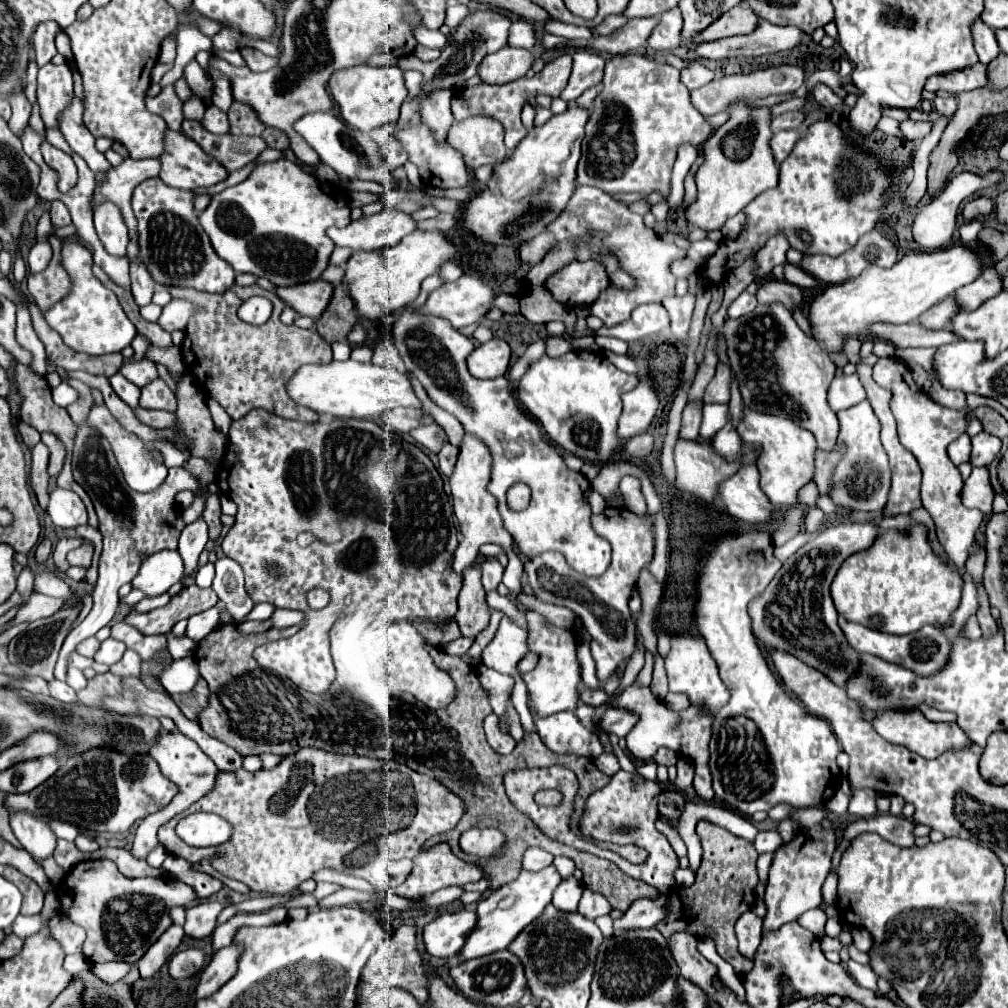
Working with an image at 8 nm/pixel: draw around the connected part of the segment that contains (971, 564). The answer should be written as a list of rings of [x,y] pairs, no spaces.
[[[978,552],[978,554],[974,554],[974,556],[970,556],[970,558],[966,560],[966,572],[970,572],[970,576],[976,578],[976,582],[980,582],[980,584],[982,584],[984,564],[986,564],[984,552]]]

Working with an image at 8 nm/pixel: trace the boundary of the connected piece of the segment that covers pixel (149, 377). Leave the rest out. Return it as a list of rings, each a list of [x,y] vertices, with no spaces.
[[[146,358],[140,360],[140,362],[126,362],[126,364],[122,364],[120,374],[124,374],[136,386],[146,386],[148,382],[158,378],[158,370],[156,370],[154,362],[146,360]]]

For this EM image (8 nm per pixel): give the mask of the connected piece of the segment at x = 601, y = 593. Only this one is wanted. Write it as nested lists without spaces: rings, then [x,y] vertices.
[[[606,508],[602,514],[592,516],[592,526],[596,526],[598,534],[602,534],[602,538],[606,538],[608,542],[612,542],[612,564],[610,568],[600,576],[600,578],[588,578],[584,574],[576,574],[576,570],[572,570],[566,562],[562,554],[556,552],[542,552],[538,556],[534,556],[532,560],[528,560],[524,564],[524,572],[528,578],[528,584],[534,592],[534,596],[542,602],[548,604],[558,604],[558,606],[566,606],[570,608],[584,624],[586,632],[592,636],[590,640],[590,650],[592,650],[592,658],[596,662],[596,674],[600,676],[598,682],[600,686],[604,684],[602,680],[610,678],[610,672],[614,672],[614,668],[622,662],[628,660],[634,652],[636,646],[636,632],[634,632],[634,622],[632,622],[632,612],[628,610],[628,598],[632,592],[634,582],[638,580],[638,574],[644,566],[648,566],[652,562],[654,556],[654,536],[652,536],[652,516],[636,516],[626,508]]]

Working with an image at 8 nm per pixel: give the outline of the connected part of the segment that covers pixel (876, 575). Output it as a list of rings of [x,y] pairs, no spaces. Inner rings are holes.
[[[914,526],[910,536],[902,536],[896,530],[880,532],[870,548],[844,560],[830,590],[838,614],[846,620],[870,630],[904,636],[926,624],[946,626],[960,604],[962,584],[960,574],[948,570],[932,554],[928,538],[924,538],[924,526]]]

